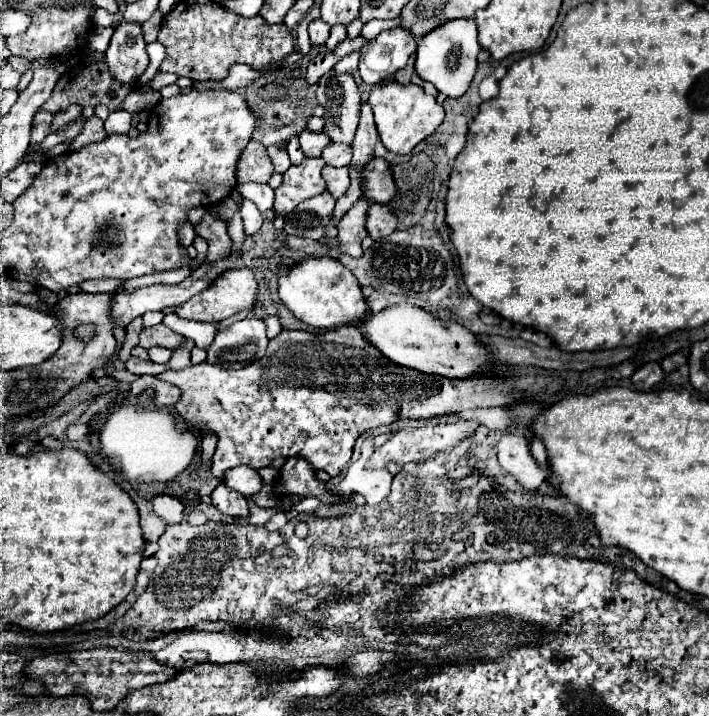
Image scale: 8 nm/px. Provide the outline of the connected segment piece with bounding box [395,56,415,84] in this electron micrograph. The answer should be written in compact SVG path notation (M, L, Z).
M411 56L409 62L407 62L407 66L395 74L395 80L397 80L399 84L409 84L409 82L411 82L411 76L413 76L413 72L415 72L413 64L415 64L415 56Z

